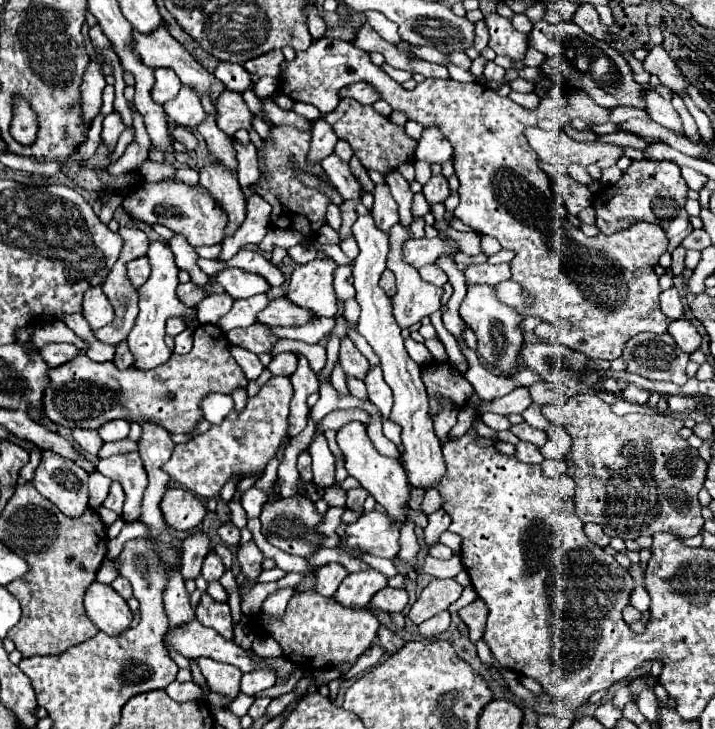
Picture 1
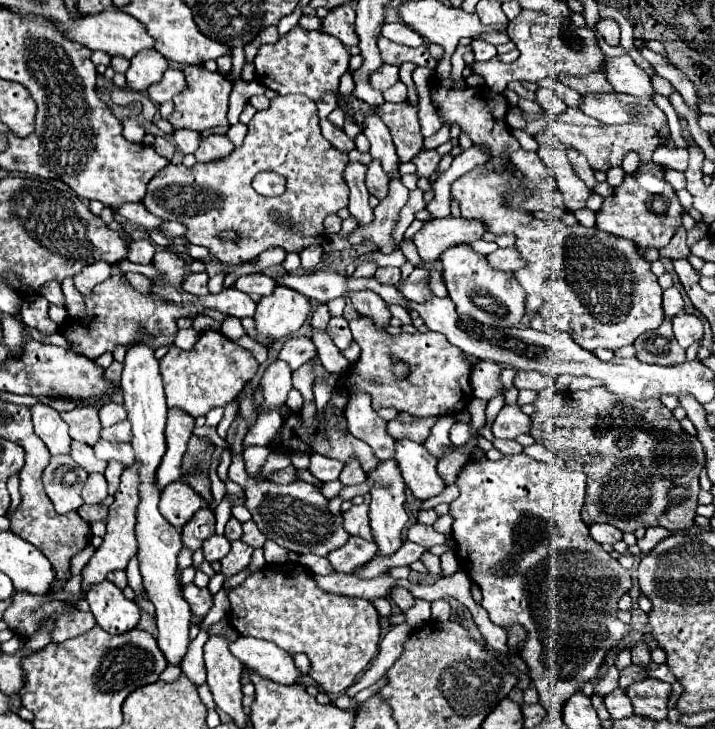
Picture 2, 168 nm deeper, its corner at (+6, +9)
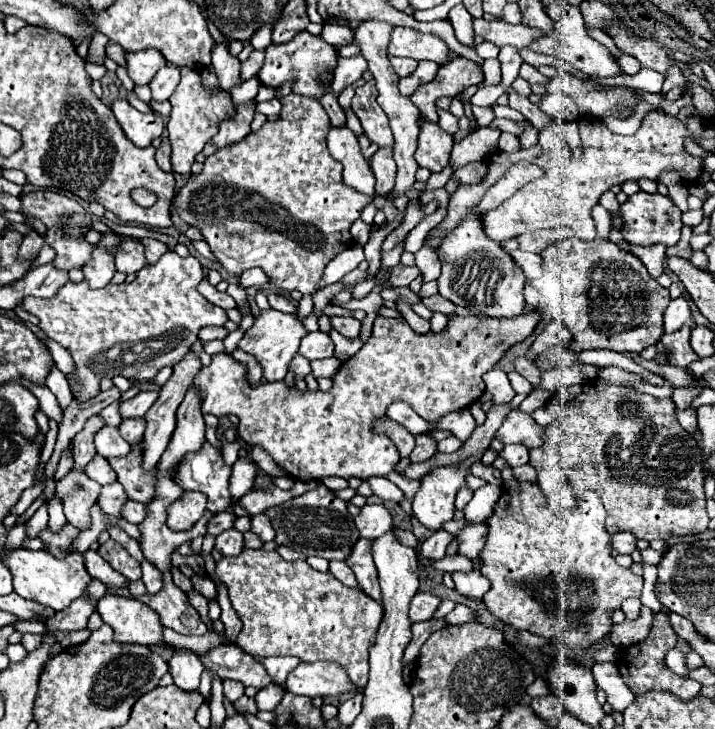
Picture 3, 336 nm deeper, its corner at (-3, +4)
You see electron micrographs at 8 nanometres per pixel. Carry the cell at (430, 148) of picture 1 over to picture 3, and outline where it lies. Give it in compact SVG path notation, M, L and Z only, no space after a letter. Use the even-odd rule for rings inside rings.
M437 111L439 113L439 127L443 127L447 133L455 135L459 131L459 119L451 115L449 111Z

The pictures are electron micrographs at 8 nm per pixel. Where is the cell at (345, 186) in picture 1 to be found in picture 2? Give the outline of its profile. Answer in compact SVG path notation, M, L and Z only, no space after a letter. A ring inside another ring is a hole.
M322 120L320 126L322 126L322 136L324 136L336 150L340 150L340 152L350 152L350 150L354 150L354 142L344 134L344 130L332 126L328 120Z

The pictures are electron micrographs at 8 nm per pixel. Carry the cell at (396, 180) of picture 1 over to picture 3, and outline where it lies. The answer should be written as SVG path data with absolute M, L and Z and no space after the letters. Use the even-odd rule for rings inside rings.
M369 81L363 87L355 89L355 97L351 101L351 107L357 113L357 117L361 119L365 135L375 145L379 145L379 147L393 145L393 135L391 135L391 127L387 123L387 115L377 103L375 81Z

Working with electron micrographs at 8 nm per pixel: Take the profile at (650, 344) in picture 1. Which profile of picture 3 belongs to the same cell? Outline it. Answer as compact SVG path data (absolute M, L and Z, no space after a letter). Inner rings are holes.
M689 319L679 331L675 333L665 333L659 341L657 341L657 355L655 361L657 363L669 363L675 367L689 367L693 361L699 361L699 357L695 355L695 351L689 345L689 335L695 327L695 321Z

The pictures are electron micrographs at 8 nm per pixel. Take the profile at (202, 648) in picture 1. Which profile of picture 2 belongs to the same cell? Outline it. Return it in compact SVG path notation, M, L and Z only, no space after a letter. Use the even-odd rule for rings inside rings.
M240 636L230 644L230 652L244 666L250 666L250 670L278 684L294 684L302 676L294 666L292 656L286 654L282 648L274 646L272 642Z

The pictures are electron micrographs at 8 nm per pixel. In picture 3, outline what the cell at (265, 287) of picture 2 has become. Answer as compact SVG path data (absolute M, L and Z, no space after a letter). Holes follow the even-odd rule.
M271 293L271 295L269 295L269 303L271 303L271 307L277 309L277 311L283 311L283 313L297 313L297 305L293 305L293 303L291 303L287 297L283 297L283 295Z

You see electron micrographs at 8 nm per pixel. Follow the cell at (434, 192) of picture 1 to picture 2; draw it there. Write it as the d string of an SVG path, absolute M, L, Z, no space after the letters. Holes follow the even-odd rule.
M422 150L418 156L412 158L412 162L416 164L416 174L418 176L424 176L424 178L430 178L440 162L440 154L436 150Z

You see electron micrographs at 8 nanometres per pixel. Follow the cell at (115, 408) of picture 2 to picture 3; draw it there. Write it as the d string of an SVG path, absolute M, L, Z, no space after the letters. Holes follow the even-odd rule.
M141 391L137 393L133 399L127 399L121 403L121 415L127 419L127 417L143 417L149 407L155 403L157 399L157 391Z

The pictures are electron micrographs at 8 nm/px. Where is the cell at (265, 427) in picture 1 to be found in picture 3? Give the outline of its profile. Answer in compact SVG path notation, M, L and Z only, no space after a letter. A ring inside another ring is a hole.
M295 355L295 359L291 359L291 369L295 371L297 377L305 377L307 373L311 373L311 367L309 367L309 361L303 359L303 355Z

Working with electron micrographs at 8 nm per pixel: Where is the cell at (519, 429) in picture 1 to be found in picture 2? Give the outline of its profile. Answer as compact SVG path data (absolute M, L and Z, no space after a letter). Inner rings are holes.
M504 406L492 426L492 432L496 438L516 438L520 434L530 434L532 420L526 416L520 406Z

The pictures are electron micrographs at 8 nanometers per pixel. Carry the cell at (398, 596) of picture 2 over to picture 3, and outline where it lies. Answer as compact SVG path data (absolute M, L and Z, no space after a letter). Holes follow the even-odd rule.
M429 591L425 593L417 593L411 601L411 609L409 609L409 617L411 621L427 621L435 615L437 607L439 607L441 599Z

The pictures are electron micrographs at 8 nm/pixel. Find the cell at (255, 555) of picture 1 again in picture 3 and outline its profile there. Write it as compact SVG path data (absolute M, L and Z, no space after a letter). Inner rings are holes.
M259 513L259 515L251 517L251 531L257 533L263 541L273 541L275 539L275 529L271 527L271 519L267 519L265 513Z

